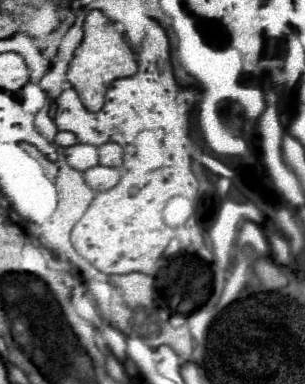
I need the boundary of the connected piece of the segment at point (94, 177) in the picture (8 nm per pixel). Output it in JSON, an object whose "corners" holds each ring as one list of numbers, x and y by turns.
{"corners":[[94,166,84,172,84,180,92,190,110,190,118,184,120,170,108,166]]}

